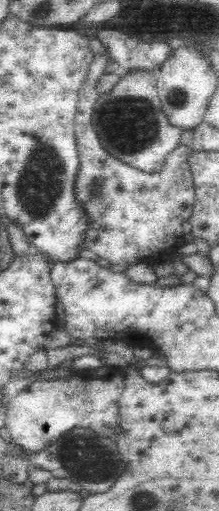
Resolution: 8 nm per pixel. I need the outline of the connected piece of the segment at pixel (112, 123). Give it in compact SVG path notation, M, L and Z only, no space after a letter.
M142 71L123 73L108 92L99 93L92 123L100 143L113 157L144 171L161 169L164 155L180 146L181 130L173 128L163 112L156 90L156 74Z

